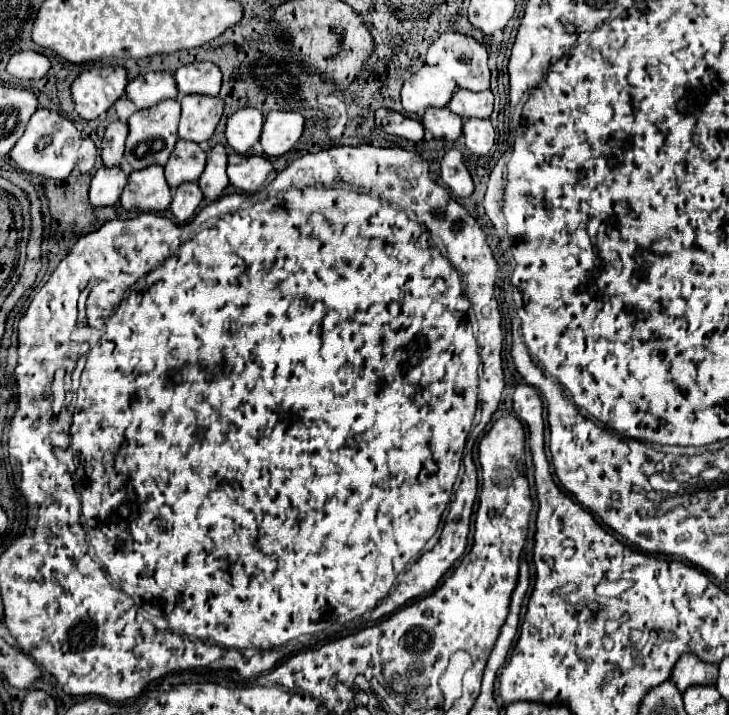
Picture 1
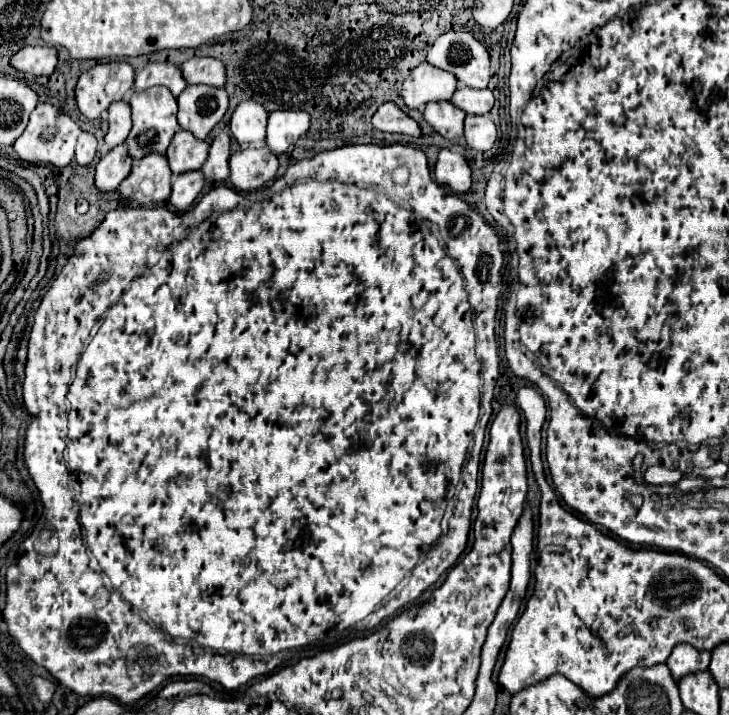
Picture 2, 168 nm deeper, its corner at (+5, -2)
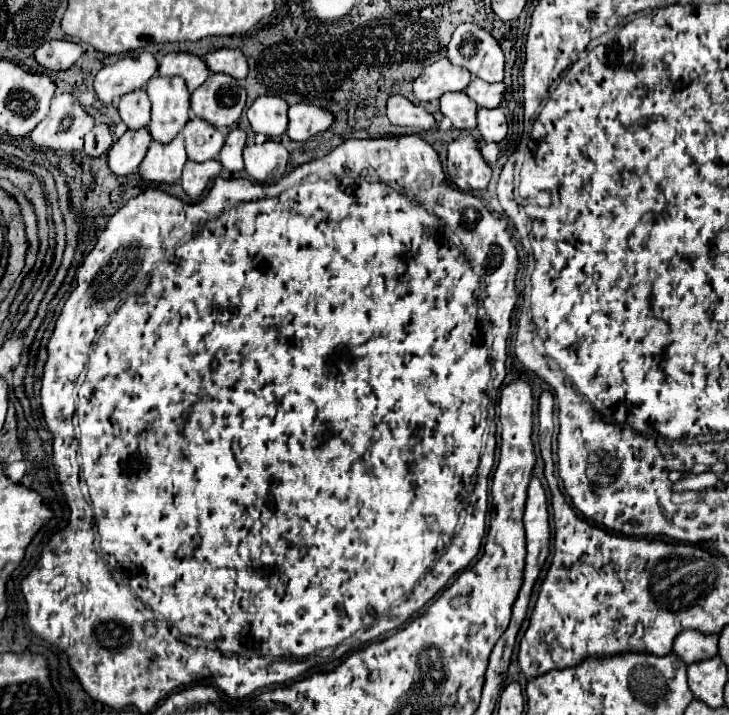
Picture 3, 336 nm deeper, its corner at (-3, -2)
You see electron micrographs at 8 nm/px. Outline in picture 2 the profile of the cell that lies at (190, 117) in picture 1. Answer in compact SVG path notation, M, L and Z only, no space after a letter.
M188 86L178 96L178 124L204 140L228 110L228 94L214 86Z

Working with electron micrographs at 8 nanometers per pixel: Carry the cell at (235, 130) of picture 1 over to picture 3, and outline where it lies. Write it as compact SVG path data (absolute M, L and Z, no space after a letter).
M260 96L248 108L248 120L250 120L250 126L252 126L254 132L262 132L268 138L282 136L288 128L288 104L282 98L276 98L276 96Z

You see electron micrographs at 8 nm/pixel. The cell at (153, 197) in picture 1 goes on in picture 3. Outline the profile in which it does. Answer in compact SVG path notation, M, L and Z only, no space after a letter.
M178 134L168 146L160 146L160 142L152 142L146 158L140 164L140 174L150 182L166 182L172 184L182 176L182 168L186 164L184 136Z

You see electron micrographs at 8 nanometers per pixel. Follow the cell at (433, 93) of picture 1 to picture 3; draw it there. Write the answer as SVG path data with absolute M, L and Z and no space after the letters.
M440 58L438 62L424 68L424 72L414 80L414 96L420 102L438 100L446 92L464 90L472 80L472 74L460 66L452 66L448 58Z

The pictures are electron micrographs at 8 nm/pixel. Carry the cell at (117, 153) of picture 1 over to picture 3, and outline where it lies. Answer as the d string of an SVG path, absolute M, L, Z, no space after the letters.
M134 90L132 94L120 98L118 112L130 130L148 126L150 122L150 102L146 90Z

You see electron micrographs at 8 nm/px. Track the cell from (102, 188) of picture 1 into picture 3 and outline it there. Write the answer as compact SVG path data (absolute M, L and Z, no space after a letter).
M148 128L144 130L126 130L122 138L108 150L108 166L114 174L130 174L134 172L146 156L152 138L148 138Z

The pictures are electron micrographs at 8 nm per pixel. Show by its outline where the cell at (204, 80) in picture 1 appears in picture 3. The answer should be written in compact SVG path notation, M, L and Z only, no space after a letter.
M222 48L222 50L210 52L204 60L212 72L230 74L236 80L244 80L248 76L248 60L244 58L242 50Z

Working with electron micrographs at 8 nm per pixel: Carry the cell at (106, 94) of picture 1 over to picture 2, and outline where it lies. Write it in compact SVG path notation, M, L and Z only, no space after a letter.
M126 62L96 64L86 70L76 84L74 96L78 110L86 118L100 118L102 112L116 100L120 100L134 82L134 68Z

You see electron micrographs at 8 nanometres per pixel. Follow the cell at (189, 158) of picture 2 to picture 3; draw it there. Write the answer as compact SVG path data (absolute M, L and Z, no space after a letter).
M200 118L188 120L182 134L186 138L186 154L194 162L204 162L204 160L216 158L224 146L224 138L226 138L222 130L218 130L216 126L208 124Z

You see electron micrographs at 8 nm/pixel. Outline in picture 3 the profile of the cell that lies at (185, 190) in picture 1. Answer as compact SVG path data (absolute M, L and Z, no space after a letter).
M188 160L186 166L184 166L184 172L182 172L182 188L184 192L190 196L190 198L198 198L208 180L210 178L216 178L220 174L222 166L218 160L208 160L208 162L192 162Z

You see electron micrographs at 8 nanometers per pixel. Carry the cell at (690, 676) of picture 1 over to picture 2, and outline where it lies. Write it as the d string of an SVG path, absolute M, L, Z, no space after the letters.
M678 644L672 654L666 660L666 666L670 668L674 680L684 678L692 672L704 672L710 666L710 654L706 650L696 650L690 644Z

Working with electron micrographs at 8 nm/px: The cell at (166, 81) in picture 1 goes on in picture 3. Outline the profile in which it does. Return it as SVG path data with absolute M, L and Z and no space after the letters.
M170 52L162 58L158 74L160 76L182 76L186 80L188 90L194 92L210 76L210 70L206 62L196 54Z

